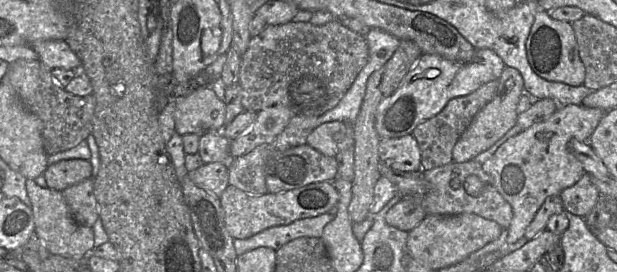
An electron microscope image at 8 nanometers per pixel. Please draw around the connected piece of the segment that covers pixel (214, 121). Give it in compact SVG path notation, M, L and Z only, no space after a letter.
M199 87L186 96L175 98L175 131L180 136L206 131L222 131L225 103L209 87Z

